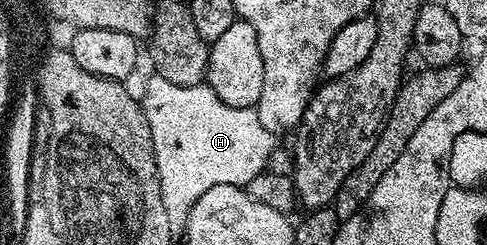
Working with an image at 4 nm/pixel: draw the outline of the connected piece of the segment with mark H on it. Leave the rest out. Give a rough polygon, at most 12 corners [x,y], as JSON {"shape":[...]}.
{"shape":[[208,85],[140,94],[171,224],[263,173],[276,135]]}

